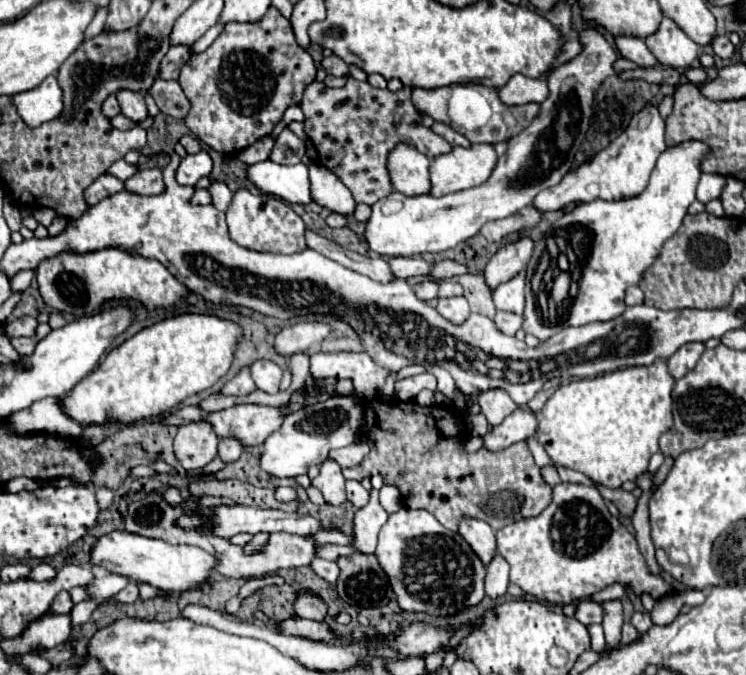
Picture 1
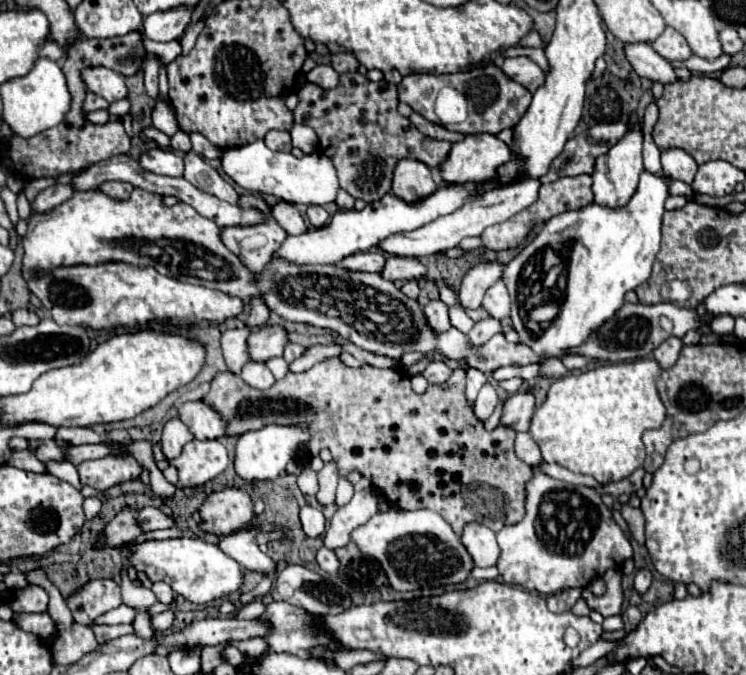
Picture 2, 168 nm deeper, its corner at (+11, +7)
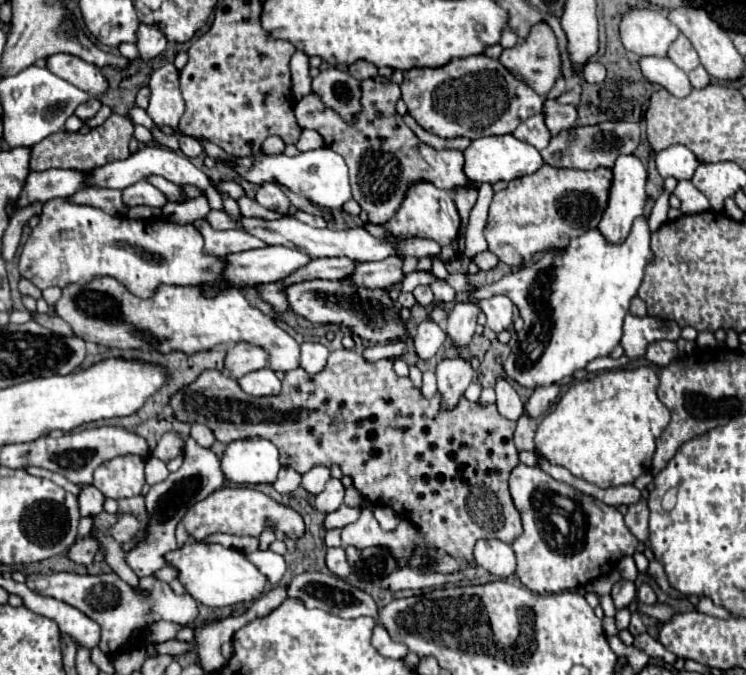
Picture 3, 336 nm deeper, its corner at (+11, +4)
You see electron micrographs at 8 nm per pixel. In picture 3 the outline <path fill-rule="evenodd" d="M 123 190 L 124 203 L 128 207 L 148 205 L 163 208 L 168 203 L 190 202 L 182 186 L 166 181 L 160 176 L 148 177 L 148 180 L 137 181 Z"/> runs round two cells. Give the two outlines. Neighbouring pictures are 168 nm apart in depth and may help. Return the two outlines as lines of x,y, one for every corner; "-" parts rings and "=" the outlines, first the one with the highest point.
160,176
148,177
149,183
154,185
158,191
161,191
165,198
167,198
168,203
185,203
190,202
190,197
187,197
182,186
178,186
176,183
171,181
166,181
=
149,180
137,181
123,190
124,203
128,207
136,207
136,205
148,205
149,207
163,208
168,202
165,195
158,191

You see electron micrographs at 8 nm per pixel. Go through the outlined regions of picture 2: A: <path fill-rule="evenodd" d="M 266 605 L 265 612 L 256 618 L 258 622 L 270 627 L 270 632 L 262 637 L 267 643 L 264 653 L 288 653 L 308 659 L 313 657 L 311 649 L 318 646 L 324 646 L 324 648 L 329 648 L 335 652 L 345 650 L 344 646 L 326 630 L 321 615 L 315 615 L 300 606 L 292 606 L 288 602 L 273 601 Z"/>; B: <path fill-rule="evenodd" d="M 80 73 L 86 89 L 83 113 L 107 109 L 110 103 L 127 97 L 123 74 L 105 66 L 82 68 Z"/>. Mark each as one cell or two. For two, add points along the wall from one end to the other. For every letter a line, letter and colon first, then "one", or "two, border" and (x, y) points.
A: one
B: two, border (86, 91), (92, 91), (100, 95), (109, 103)

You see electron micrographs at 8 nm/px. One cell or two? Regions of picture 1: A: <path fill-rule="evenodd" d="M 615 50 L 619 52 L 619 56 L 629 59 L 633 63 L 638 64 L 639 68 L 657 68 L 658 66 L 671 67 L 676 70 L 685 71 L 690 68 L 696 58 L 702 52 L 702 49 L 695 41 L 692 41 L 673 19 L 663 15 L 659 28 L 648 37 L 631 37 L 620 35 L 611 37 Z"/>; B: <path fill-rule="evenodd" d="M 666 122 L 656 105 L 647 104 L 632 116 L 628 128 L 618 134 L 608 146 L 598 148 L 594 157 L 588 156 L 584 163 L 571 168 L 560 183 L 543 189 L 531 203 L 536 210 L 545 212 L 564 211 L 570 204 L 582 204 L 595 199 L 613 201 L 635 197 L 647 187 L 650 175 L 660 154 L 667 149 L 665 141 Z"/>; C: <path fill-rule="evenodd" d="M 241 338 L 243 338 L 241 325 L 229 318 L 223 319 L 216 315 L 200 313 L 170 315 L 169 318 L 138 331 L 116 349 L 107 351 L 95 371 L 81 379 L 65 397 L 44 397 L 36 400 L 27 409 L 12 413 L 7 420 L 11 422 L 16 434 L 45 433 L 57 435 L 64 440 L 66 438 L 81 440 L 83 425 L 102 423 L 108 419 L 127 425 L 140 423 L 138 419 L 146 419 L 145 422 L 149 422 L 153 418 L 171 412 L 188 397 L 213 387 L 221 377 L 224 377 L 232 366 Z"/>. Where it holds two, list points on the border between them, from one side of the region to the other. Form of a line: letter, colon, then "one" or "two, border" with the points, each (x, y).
A: two, border (643, 38), (643, 42), (659, 65)
B: one
C: two, border (63, 398), (61, 401), (63, 410), (82, 425)

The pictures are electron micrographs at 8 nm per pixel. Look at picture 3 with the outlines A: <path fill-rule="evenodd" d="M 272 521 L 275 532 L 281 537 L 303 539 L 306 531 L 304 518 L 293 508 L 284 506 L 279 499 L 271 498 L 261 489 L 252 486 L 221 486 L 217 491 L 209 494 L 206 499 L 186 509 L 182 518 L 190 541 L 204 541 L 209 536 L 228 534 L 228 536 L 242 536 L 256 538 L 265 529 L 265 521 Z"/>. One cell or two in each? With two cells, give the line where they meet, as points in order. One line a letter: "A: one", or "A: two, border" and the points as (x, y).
A: one

